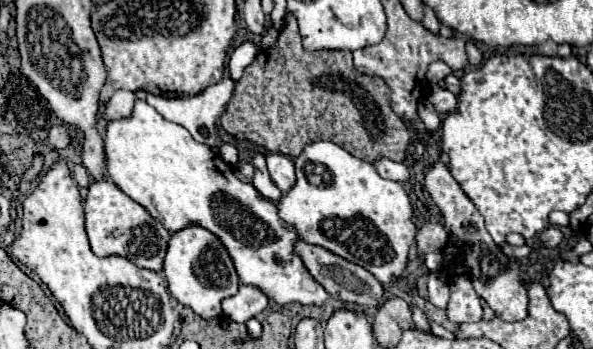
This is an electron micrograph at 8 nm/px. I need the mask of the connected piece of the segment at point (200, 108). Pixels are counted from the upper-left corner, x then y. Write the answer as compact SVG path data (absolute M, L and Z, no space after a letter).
M224 78L222 82L206 88L202 94L198 96L188 96L188 98L164 98L164 96L154 96L154 94L148 94L148 104L154 106L166 120L172 120L172 122L178 122L182 124L196 142L200 144L206 144L210 148L216 146L216 140L218 140L218 130L216 130L216 120L222 116L222 110L232 94L232 88L234 88L234 82L232 78Z

